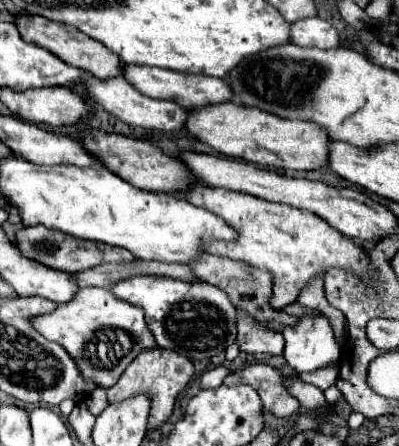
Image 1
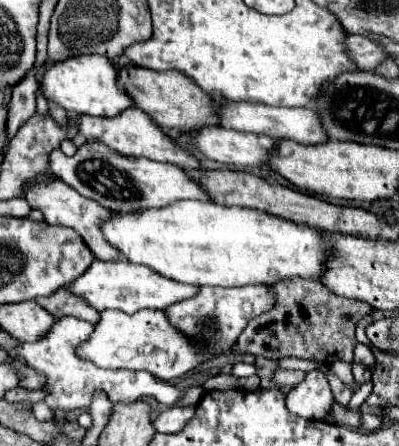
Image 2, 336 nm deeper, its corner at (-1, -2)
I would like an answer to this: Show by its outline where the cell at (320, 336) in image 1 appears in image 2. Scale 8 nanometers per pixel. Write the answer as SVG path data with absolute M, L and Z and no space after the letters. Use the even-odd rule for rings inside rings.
M312 369L306 373L304 381L296 385L286 395L286 407L292 415L306 417L306 419L328 419L328 411L334 403L330 385L326 375L320 369Z

